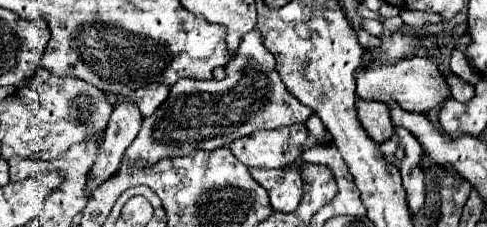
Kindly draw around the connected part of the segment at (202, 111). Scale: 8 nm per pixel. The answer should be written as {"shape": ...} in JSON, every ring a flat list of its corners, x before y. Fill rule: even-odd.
{"shape":[[254,28,242,38,236,56,228,62,224,80,178,80,178,84,170,88,166,102,142,120,140,134,126,148,124,158,128,162,142,160,144,164,156,164,164,158,188,156,194,150,216,150,256,130,306,122,310,114,312,110,284,88,276,60,262,44,262,32]]}

